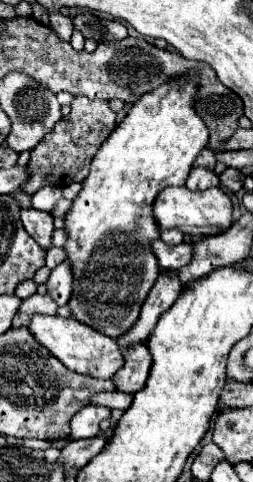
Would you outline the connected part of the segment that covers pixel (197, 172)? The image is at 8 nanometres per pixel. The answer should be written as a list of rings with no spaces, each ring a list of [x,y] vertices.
[[[192,168],[190,176],[186,180],[186,188],[190,188],[190,190],[206,190],[206,188],[212,188],[218,184],[220,184],[218,176],[208,168]]]

